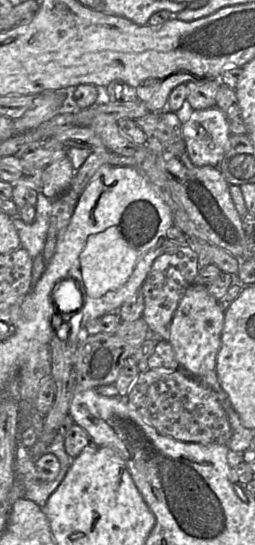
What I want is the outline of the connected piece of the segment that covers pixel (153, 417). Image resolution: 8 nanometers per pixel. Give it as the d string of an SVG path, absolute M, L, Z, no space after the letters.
M157 368L139 373L128 395L122 398L161 435L202 445L227 445L231 439L231 426L216 393L190 381L180 370Z

